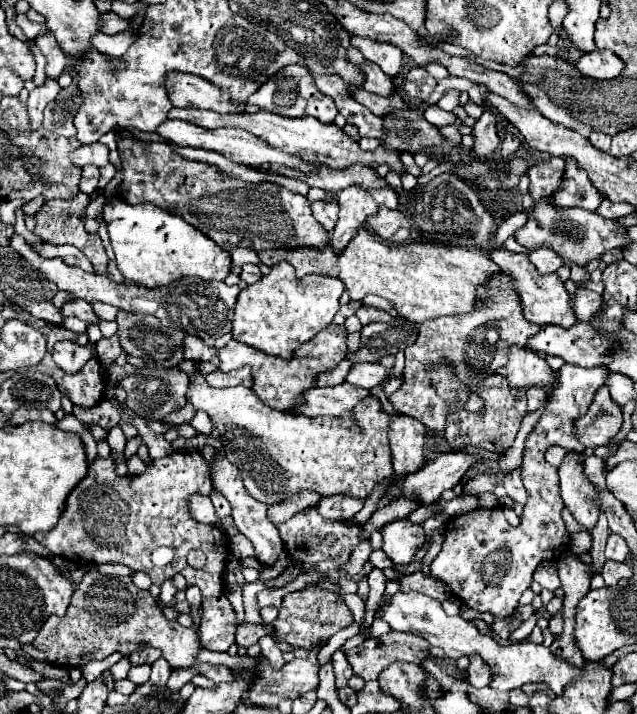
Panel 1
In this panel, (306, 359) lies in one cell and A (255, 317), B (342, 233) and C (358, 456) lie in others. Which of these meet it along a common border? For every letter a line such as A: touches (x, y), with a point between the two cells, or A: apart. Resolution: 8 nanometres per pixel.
A: touches (277, 355)
B: apart
C: touches (266, 403)

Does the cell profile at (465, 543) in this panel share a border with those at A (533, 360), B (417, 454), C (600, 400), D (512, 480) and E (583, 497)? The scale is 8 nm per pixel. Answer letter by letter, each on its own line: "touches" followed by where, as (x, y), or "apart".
A: touches (558, 379)
B: apart
C: touches (575, 429)
D: touches (523, 486)
E: touches (560, 488)

